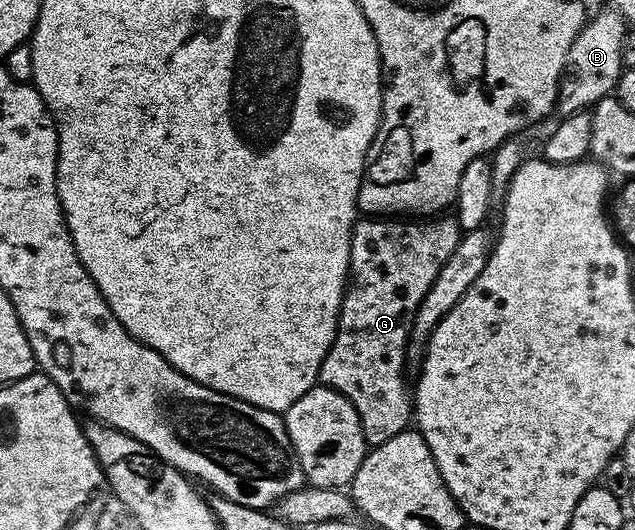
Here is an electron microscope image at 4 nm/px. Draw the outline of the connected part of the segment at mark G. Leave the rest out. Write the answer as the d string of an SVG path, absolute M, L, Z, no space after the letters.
M362 216L354 223L354 231L350 237L349 277L352 281L342 299L342 311L338 314L338 331L332 340L326 359L322 362L322 367L318 373L318 382L343 394L352 404L352 408L356 408L358 419L362 425L362 435L366 437L367 447L370 448L384 444L384 440L392 440L392 436L407 429L412 422L412 390L411 387L406 387L406 377L408 377L406 346L410 342L410 329L414 323L416 308L420 308L424 295L428 293L428 288L432 288L432 280L436 280L436 276L440 276L440 268L444 268L444 260L448 260L448 256L452 256L452 252L456 252L456 244L462 240L464 233L462 227L458 225L457 217L442 217L446 216L434 216L429 220L403 220L398 216Z

